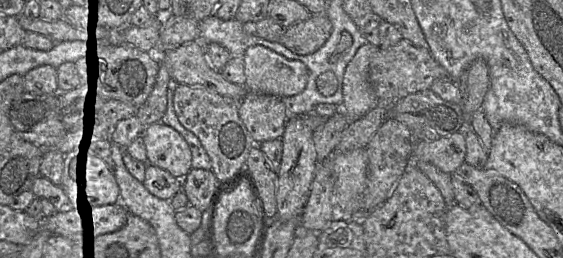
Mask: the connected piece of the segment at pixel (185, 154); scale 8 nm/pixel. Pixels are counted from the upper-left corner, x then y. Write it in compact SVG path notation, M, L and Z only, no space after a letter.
M163 122L147 126L142 133L147 163L184 179L192 169L192 153L187 141L174 128Z

